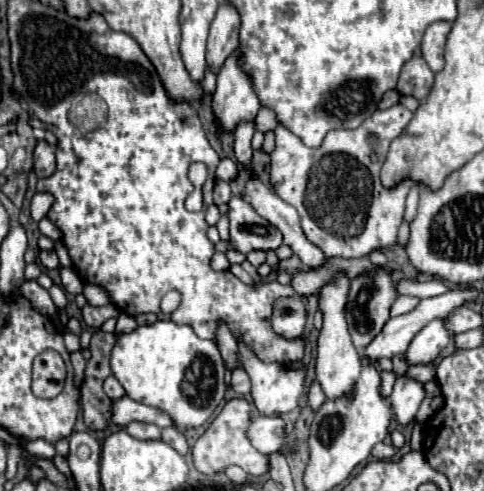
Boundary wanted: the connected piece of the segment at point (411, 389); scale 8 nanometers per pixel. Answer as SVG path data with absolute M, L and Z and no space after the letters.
M397 378L395 386L393 386L393 394L389 396L389 404L393 408L393 414L395 414L395 420L401 424L401 426L407 426L415 420L415 414L417 414L417 408L421 404L421 400L425 398L425 390L423 390L423 384L411 380L411 378Z

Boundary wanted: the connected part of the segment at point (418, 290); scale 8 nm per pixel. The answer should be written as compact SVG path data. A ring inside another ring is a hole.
M399 280L397 282L397 294L401 296L417 296L417 298L431 298L439 296L447 290L447 286L441 280L429 280L429 282L409 282L409 280Z

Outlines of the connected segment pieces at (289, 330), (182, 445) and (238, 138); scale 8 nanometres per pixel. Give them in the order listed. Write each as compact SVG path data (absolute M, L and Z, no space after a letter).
M301 296L279 298L273 308L273 330L285 338L299 338L305 334L305 306Z
M163 428L163 440L169 446L177 448L177 452L181 452L181 456L185 456L189 452L189 444L187 444L185 436L179 430L175 430L175 428Z
M243 122L235 130L235 156L241 164L247 164L251 160L253 148L251 148L251 138L253 138L255 126L253 122Z

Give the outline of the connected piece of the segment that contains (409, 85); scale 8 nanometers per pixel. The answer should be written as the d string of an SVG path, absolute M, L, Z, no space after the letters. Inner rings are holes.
M413 58L401 70L397 92L401 96L413 96L417 100L425 100L431 86L433 86L433 72L429 70L423 58Z

